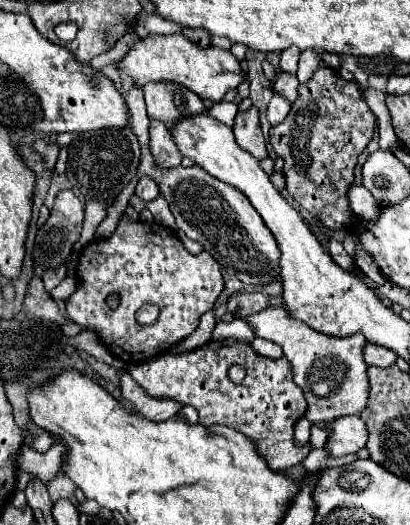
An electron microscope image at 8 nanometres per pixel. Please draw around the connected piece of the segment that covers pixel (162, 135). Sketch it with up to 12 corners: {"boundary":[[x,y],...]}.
{"boundary":[[151,120],[151,152],[163,168],[179,166],[169,128]]}

